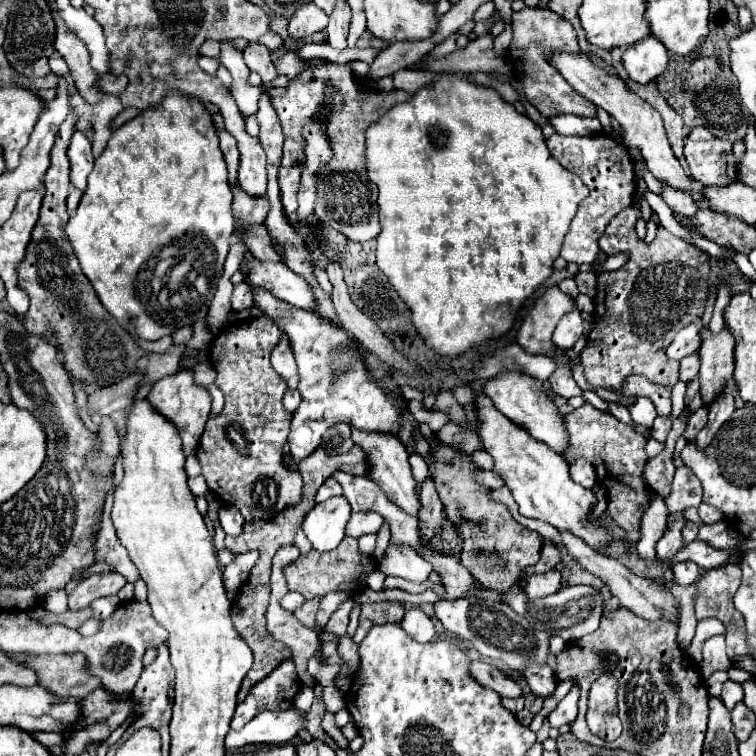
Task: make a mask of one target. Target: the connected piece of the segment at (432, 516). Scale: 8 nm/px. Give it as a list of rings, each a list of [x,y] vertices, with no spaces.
[[[426,477],[422,487],[420,487],[420,499],[422,499],[422,509],[420,509],[420,531],[424,539],[434,539],[440,533],[442,527],[442,511],[444,505],[440,503],[438,491],[434,487],[434,479]]]

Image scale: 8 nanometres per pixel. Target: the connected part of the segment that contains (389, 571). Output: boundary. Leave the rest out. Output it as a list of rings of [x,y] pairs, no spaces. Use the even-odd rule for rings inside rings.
[[[388,545],[384,557],[380,559],[378,569],[386,575],[396,575],[416,583],[426,581],[428,575],[432,573],[432,565],[426,563],[416,551],[412,551],[410,547],[396,547],[396,545]]]

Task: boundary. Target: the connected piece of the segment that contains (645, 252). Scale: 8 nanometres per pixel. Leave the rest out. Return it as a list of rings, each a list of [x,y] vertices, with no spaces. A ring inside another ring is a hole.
[[[630,206],[608,223],[600,237],[600,247],[606,255],[626,251],[628,261],[616,271],[596,273],[594,327],[588,335],[586,349],[580,353],[590,387],[608,389],[628,403],[636,403],[636,397],[622,395],[620,387],[624,387],[630,375],[644,375],[662,387],[674,387],[680,381],[678,361],[668,359],[666,349],[682,327],[702,317],[710,271],[710,259],[702,251],[674,237],[662,225],[652,243],[638,239],[634,225],[641,217],[641,211]]]

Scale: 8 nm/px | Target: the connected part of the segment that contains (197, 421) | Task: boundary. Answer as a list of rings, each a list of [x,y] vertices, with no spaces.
[[[180,369],[176,373],[156,381],[150,395],[148,395],[148,401],[152,403],[152,407],[156,411],[160,411],[166,419],[170,419],[178,427],[182,443],[184,443],[184,453],[186,455],[194,453],[198,439],[204,431],[204,425],[208,421],[210,405],[212,405],[212,395],[208,393],[208,389],[194,383],[194,371],[192,369]]]

